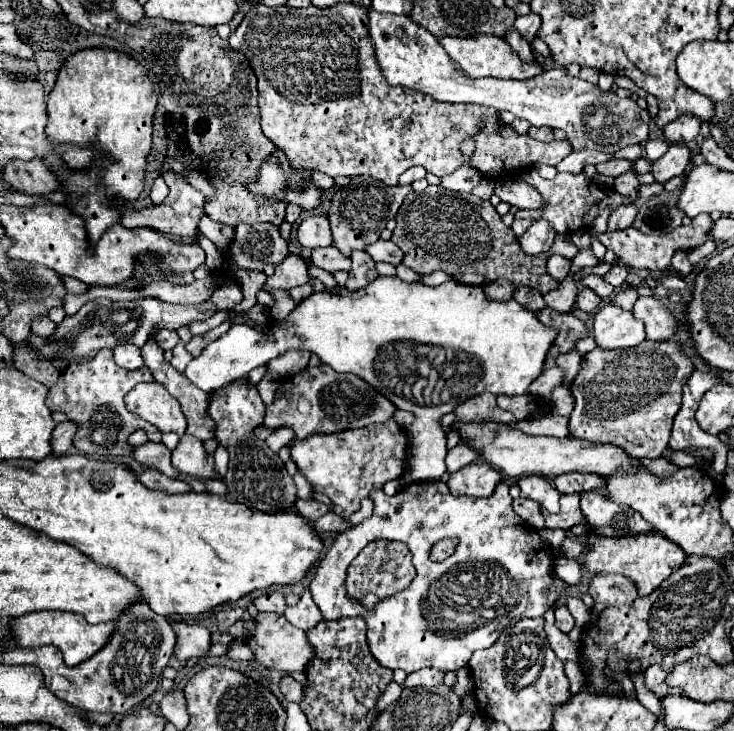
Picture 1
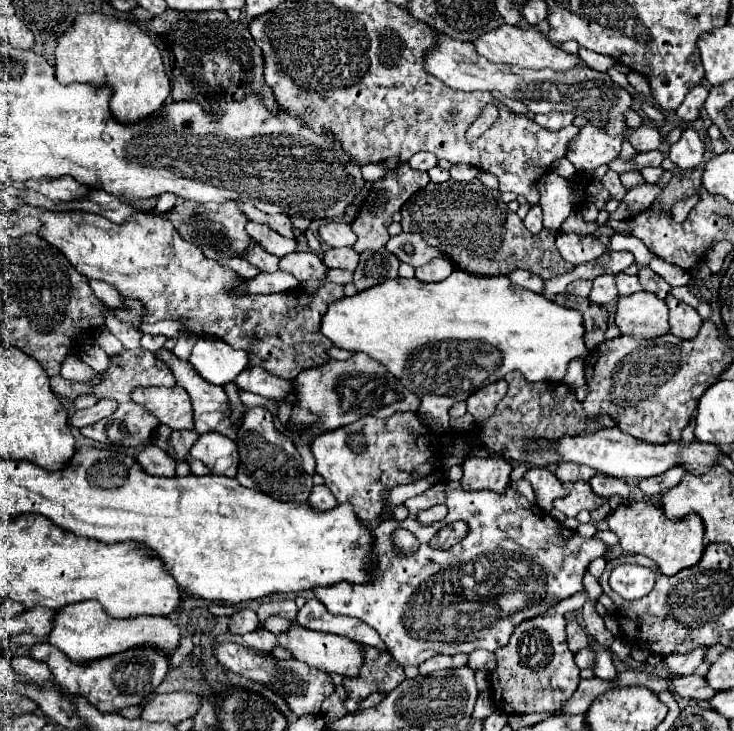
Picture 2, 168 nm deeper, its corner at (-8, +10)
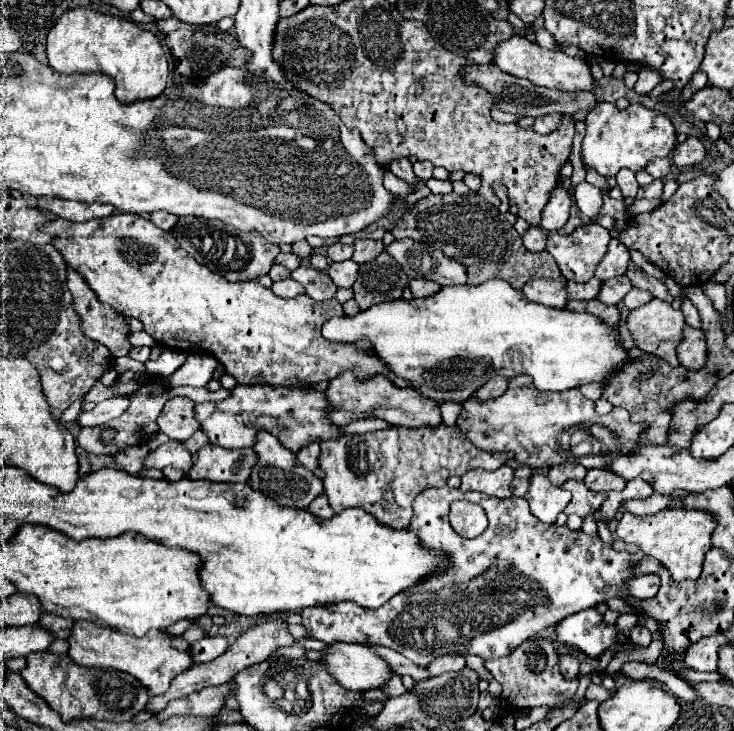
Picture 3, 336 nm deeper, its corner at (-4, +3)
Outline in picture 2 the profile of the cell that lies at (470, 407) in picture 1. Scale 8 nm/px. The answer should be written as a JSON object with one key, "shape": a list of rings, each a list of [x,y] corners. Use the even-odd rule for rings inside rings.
{"shape":[[[500,379],[496,383],[490,383],[488,387],[476,391],[474,395],[470,395],[466,399],[468,403],[468,413],[474,417],[476,423],[480,421],[488,421],[488,417],[492,417],[492,413],[496,411],[496,405],[500,403],[500,399],[506,395],[506,381]]]}

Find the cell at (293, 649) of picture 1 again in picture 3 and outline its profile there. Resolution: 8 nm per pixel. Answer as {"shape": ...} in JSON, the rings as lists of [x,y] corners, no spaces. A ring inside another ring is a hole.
{"shape":[[[336,642],[324,650],[328,672],[348,690],[378,690],[394,672],[370,646]]]}

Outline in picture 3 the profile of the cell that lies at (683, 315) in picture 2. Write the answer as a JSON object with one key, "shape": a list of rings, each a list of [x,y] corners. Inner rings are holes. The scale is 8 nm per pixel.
{"shape":[[[690,326],[684,328],[684,340],[678,346],[678,360],[688,370],[700,370],[706,364],[706,336],[702,330],[694,330]]]}

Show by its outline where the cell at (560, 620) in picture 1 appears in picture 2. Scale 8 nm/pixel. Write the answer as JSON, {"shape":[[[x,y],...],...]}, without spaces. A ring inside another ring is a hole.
{"shape":[[[568,619],[566,633],[568,633],[568,647],[572,653],[576,653],[582,647],[588,647],[588,635],[584,633],[584,629],[578,625],[576,619]]]}

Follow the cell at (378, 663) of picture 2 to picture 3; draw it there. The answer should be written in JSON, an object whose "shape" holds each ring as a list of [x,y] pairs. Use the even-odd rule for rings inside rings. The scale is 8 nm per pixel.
{"shape":[[[396,674],[396,676],[392,676],[390,678],[390,682],[382,688],[388,696],[400,696],[400,694],[404,694],[406,692],[406,688],[404,688],[404,684],[402,684],[402,680],[400,680],[400,676]]]}

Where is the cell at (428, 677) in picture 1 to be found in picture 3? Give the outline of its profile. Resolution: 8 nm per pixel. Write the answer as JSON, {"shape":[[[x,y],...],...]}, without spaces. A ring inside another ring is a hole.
{"shape":[[[440,656],[432,660],[432,664],[428,666],[432,676],[440,676],[444,672],[458,672],[462,668],[464,668],[464,656]]]}

